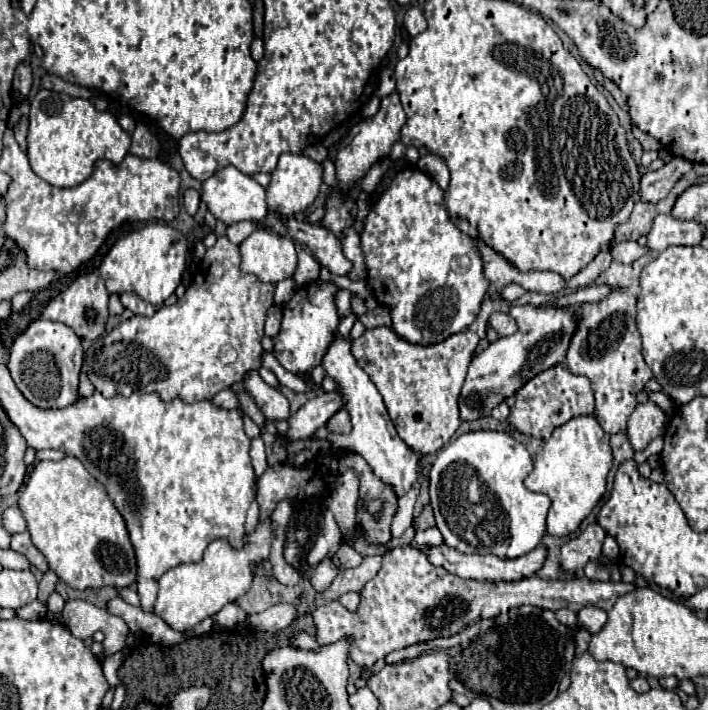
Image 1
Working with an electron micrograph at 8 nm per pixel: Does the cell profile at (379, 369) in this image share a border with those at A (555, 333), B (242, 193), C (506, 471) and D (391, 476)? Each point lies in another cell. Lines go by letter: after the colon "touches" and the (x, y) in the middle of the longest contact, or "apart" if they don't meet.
A: touches (461, 388)
B: apart
C: touches (446, 443)
D: touches (382, 400)

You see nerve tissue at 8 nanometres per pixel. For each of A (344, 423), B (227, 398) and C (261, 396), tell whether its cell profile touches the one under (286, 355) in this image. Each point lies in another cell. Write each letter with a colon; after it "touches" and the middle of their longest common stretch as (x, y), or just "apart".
A: apart
B: apart
C: apart

